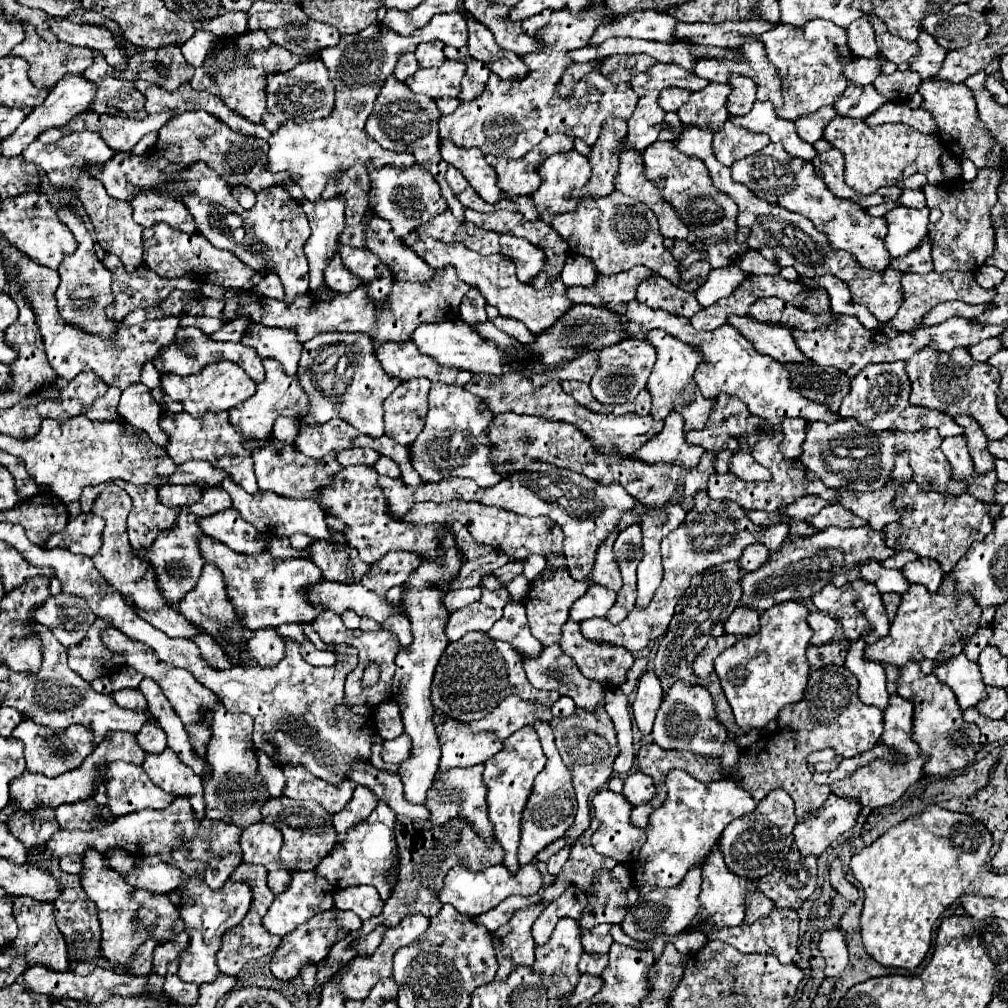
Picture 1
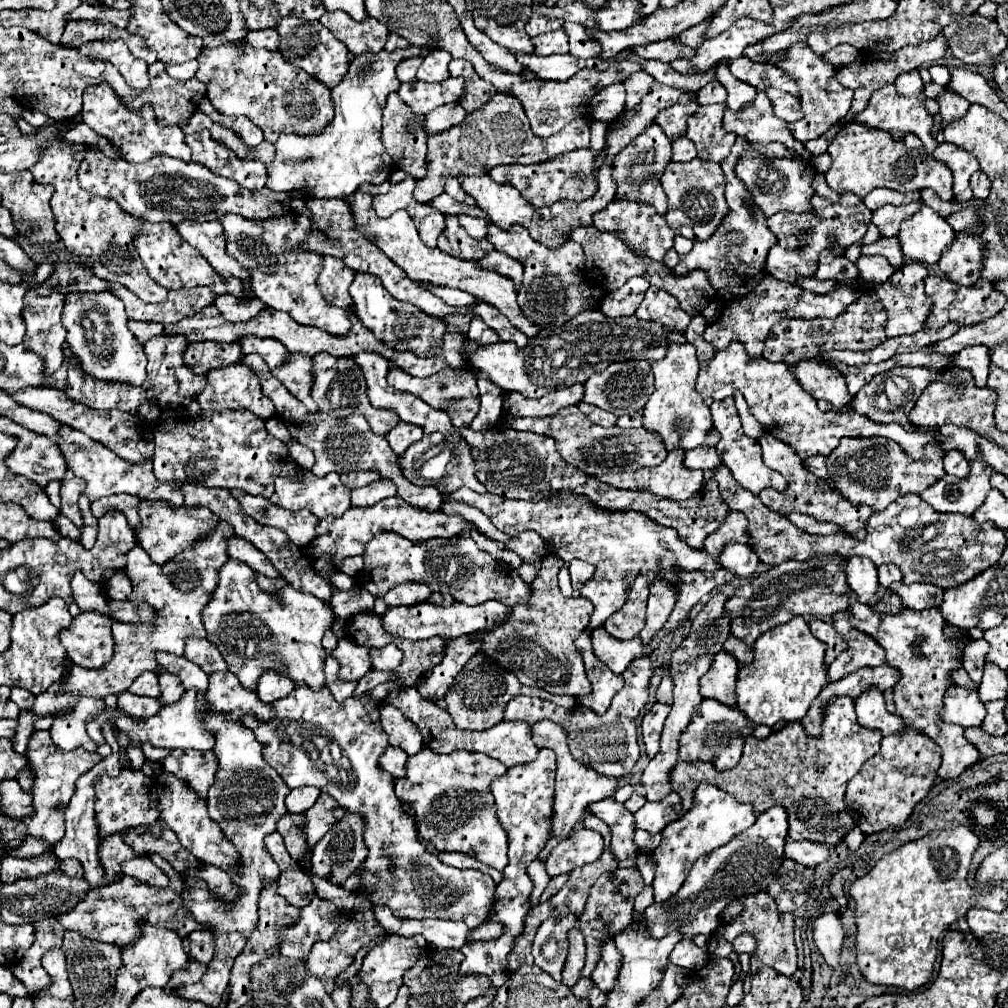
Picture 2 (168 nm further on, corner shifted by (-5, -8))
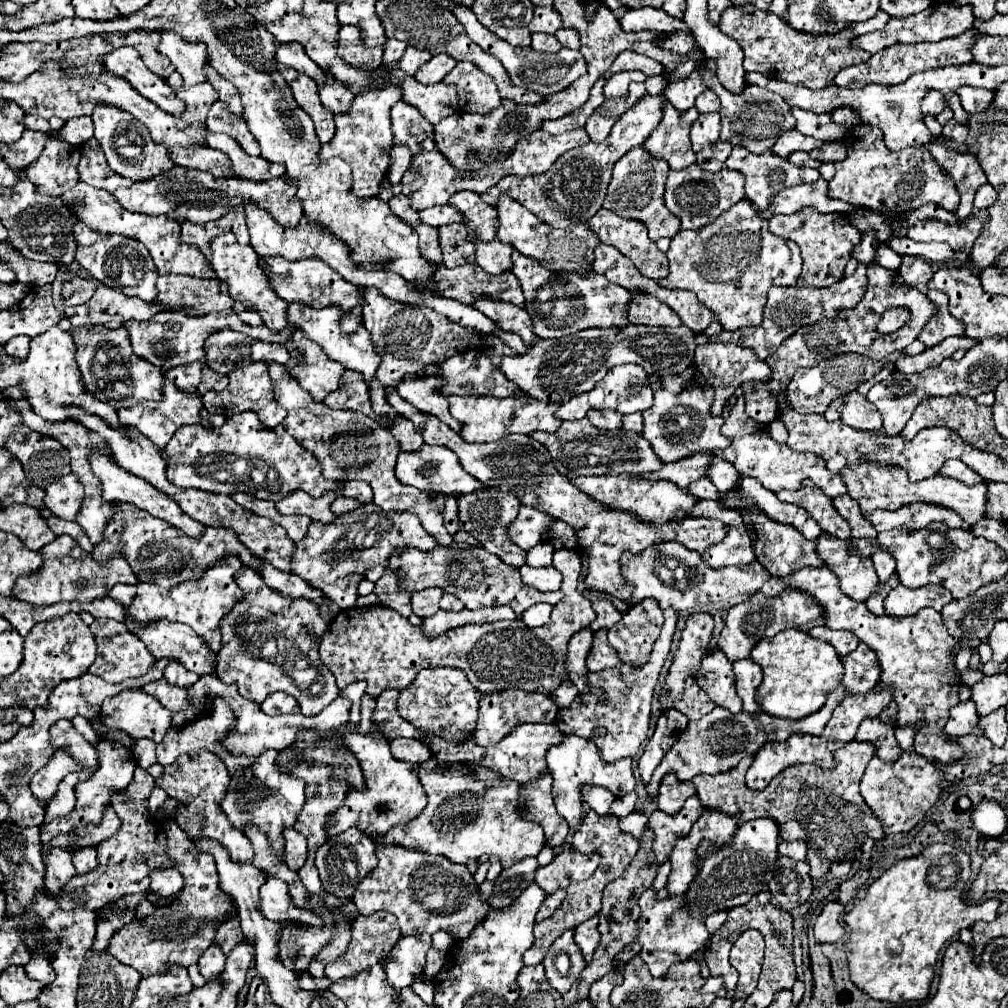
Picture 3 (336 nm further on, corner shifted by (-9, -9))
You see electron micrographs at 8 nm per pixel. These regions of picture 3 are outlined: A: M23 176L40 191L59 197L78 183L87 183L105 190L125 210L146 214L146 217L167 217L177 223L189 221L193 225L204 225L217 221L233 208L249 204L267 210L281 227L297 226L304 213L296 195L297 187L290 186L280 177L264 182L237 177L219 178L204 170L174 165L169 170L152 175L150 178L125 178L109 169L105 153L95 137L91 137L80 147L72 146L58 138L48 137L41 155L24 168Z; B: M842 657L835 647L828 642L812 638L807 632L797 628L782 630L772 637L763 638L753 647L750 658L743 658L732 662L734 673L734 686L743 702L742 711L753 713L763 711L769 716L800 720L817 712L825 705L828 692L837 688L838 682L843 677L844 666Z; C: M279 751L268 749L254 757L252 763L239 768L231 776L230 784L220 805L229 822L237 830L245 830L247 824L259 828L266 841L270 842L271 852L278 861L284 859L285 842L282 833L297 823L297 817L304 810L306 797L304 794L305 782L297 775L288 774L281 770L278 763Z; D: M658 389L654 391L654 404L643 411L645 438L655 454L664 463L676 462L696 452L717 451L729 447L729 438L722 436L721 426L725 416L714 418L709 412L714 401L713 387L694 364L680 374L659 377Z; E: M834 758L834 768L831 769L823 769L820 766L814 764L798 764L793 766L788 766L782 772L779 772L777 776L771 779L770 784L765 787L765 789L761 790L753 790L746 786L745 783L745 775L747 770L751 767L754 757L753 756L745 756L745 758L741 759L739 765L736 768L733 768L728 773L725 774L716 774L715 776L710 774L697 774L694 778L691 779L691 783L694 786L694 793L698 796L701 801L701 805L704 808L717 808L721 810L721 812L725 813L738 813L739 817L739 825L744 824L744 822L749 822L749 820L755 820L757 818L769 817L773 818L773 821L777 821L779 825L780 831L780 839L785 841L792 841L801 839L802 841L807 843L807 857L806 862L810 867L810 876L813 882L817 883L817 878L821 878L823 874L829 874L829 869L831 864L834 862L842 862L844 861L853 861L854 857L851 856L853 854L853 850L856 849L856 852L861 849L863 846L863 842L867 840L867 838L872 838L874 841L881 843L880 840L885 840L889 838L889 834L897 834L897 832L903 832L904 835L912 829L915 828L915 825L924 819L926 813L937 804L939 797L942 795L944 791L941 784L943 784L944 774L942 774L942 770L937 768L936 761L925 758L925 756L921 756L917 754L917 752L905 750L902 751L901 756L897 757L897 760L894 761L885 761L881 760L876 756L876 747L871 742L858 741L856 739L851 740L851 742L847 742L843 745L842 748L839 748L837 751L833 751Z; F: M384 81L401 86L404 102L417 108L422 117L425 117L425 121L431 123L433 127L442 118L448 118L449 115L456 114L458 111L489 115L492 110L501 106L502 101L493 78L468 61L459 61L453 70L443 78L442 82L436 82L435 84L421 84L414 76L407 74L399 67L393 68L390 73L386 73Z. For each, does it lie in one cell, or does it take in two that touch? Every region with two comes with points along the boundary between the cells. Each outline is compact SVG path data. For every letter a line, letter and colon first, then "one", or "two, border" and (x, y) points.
A: two, border (80, 147), (80, 157), (76, 165), (76, 171), (81, 181)
B: two, border (750, 656), (761, 668), (762, 673), (760, 684), (754, 694), (755, 703), (760, 710)
C: one
D: one
E: two, border (875, 755), (866, 763), (859, 780), (859, 792), (881, 824), (885, 838)
F: two, border (442, 82), (451, 82), (456, 87), (457, 105), (460, 110)

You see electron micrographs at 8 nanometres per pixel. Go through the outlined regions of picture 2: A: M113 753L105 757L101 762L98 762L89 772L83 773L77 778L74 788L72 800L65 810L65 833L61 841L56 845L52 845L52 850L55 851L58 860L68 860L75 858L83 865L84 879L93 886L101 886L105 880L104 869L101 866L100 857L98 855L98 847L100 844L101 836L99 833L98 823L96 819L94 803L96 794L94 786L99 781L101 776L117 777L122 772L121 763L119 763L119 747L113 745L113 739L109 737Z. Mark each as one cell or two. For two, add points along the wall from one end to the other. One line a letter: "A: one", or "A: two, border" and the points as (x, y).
A: one

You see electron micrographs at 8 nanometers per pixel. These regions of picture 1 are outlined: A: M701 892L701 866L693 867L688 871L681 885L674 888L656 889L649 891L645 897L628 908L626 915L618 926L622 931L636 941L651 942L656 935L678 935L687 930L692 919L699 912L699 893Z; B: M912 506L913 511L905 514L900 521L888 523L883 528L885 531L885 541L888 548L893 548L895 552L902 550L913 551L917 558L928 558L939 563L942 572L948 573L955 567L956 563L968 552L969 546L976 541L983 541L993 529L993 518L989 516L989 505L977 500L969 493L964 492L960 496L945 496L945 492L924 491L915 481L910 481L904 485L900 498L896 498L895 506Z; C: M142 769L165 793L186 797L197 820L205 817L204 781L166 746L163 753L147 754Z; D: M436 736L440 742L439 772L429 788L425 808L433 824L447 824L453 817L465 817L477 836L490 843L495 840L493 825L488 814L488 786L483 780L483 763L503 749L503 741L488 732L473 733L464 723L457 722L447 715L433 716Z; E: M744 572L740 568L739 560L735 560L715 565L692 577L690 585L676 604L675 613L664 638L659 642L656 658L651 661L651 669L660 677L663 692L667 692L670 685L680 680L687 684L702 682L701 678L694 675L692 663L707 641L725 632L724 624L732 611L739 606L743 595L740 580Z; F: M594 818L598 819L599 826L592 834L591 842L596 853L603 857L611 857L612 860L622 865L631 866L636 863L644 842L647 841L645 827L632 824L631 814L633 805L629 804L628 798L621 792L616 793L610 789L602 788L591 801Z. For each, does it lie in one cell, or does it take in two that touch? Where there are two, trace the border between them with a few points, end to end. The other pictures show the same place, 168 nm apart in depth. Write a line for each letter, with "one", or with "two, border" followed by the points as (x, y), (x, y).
A: one
B: one
C: one
D: two, border (482, 764), (476, 763), (465, 767), (456, 766), (447, 771), (439, 772)
E: one
F: one

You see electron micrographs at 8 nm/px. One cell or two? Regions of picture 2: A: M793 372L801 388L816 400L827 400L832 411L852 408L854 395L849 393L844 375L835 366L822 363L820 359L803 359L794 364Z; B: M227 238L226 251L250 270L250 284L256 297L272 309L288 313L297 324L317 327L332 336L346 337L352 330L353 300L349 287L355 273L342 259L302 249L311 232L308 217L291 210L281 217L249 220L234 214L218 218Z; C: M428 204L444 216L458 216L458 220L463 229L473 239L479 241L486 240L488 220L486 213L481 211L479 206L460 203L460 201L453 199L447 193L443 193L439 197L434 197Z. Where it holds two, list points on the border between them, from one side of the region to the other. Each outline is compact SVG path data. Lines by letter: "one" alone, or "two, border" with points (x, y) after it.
A: one
B: two, border (323, 256), (317, 273), (319, 292), (331, 304), (351, 308)
C: two, border (458, 216), (466, 214), (486, 219)

